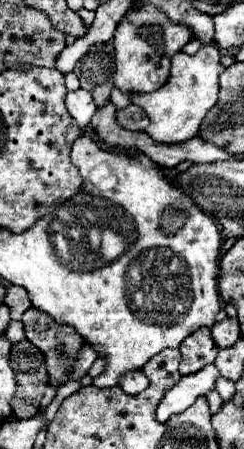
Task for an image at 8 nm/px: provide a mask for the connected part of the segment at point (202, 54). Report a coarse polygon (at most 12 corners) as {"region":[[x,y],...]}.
{"region":[[212,45],[172,57],[168,83],[130,95],[160,143],[196,137],[218,101]]}

